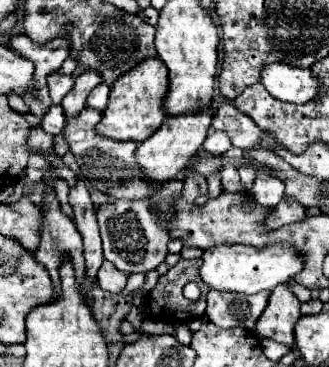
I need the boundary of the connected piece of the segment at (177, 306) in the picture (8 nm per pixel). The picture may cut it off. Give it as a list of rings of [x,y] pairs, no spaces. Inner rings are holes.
[[[180,260],[168,274],[160,276],[158,284],[148,294],[144,316],[150,320],[170,320],[170,324],[182,324],[204,316],[208,286],[198,282],[198,266],[202,266],[202,260]],[[188,282],[198,282],[202,288],[202,296],[196,302],[186,300],[182,294]]]

